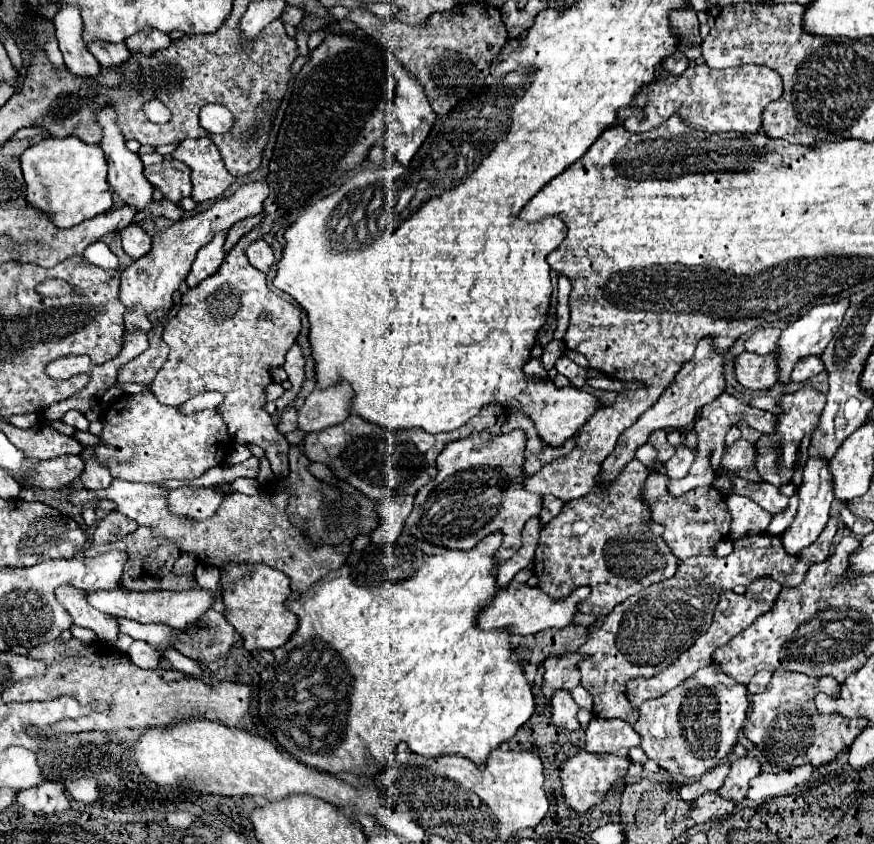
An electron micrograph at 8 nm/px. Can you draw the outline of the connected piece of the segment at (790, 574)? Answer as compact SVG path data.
M830 517L818 541L808 545L800 555L784 551L782 535L746 535L734 541L734 551L728 557L690 557L678 565L674 577L628 597L592 629L590 639L580 647L582 653L590 655L590 659L578 663L578 669L582 673L580 685L594 697L594 715L620 717L634 725L640 719L640 711L626 699L630 679L658 675L668 669L680 653L692 647L696 639L708 631L716 609L714 605L724 589L730 591L734 585L748 585L758 577L774 577L784 587L800 585L806 569L828 557L836 531L836 517Z

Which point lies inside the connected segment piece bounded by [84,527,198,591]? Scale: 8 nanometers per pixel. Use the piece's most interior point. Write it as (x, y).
(150, 567)

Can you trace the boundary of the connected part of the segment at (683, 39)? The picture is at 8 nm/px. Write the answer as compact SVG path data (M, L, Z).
M674 9L670 13L670 29L678 39L678 49L688 57L700 57L700 33L698 33L698 19L692 9Z

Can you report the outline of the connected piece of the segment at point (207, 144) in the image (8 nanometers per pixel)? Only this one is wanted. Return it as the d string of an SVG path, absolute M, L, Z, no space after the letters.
M202 137L202 139L184 139L180 143L180 147L174 151L174 159L184 161L192 169L192 185L194 185L192 199L198 201L198 203L216 199L218 195L222 195L222 191L226 187L230 187L234 183L234 177L224 167L224 161L220 157L218 147L208 137Z

